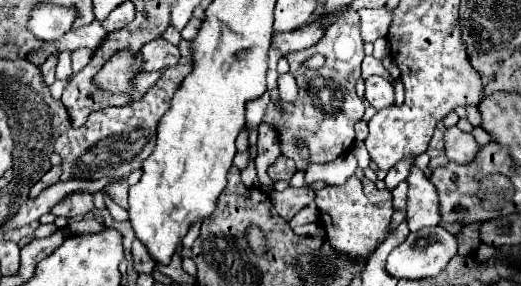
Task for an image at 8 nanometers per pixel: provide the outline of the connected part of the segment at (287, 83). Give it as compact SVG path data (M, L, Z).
M288 72L279 75L277 89L282 100L293 102L298 97L298 87L295 78Z

